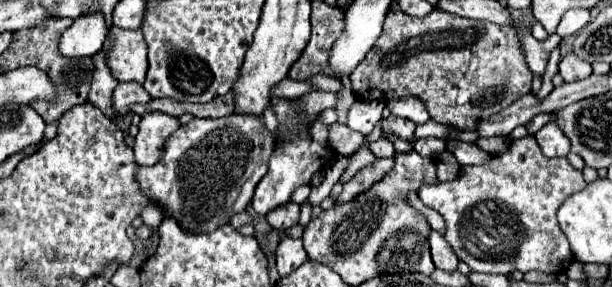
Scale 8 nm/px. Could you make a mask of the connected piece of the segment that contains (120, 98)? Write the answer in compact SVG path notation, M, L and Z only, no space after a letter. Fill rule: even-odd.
M120 82L118 88L112 92L112 106L116 108L114 118L124 118L130 112L132 104L148 104L152 100L144 86L138 82Z

